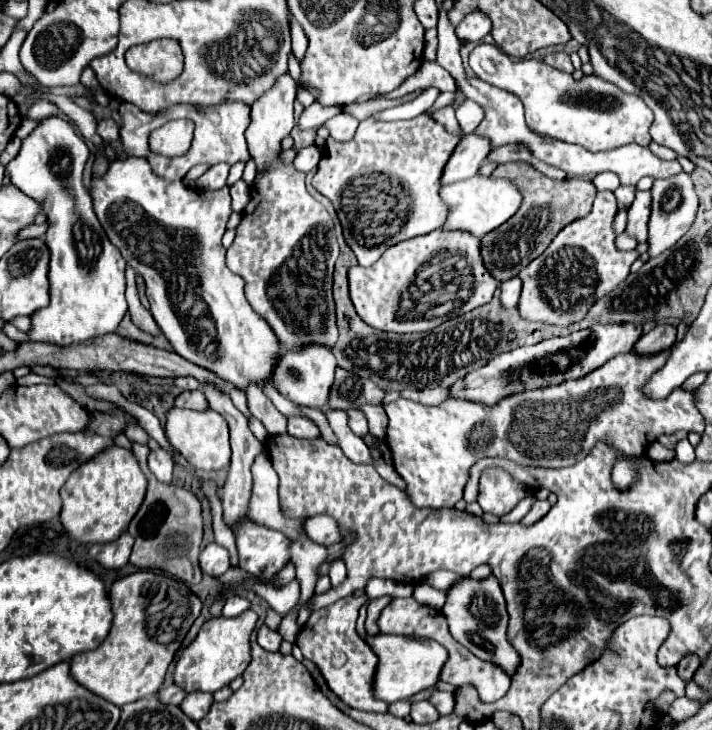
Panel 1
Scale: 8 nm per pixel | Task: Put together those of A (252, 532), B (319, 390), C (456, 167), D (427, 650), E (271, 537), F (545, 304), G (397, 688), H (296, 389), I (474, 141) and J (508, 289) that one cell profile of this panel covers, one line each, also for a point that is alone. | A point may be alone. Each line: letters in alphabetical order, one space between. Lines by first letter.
A E
B H
C I
D G
F
J

